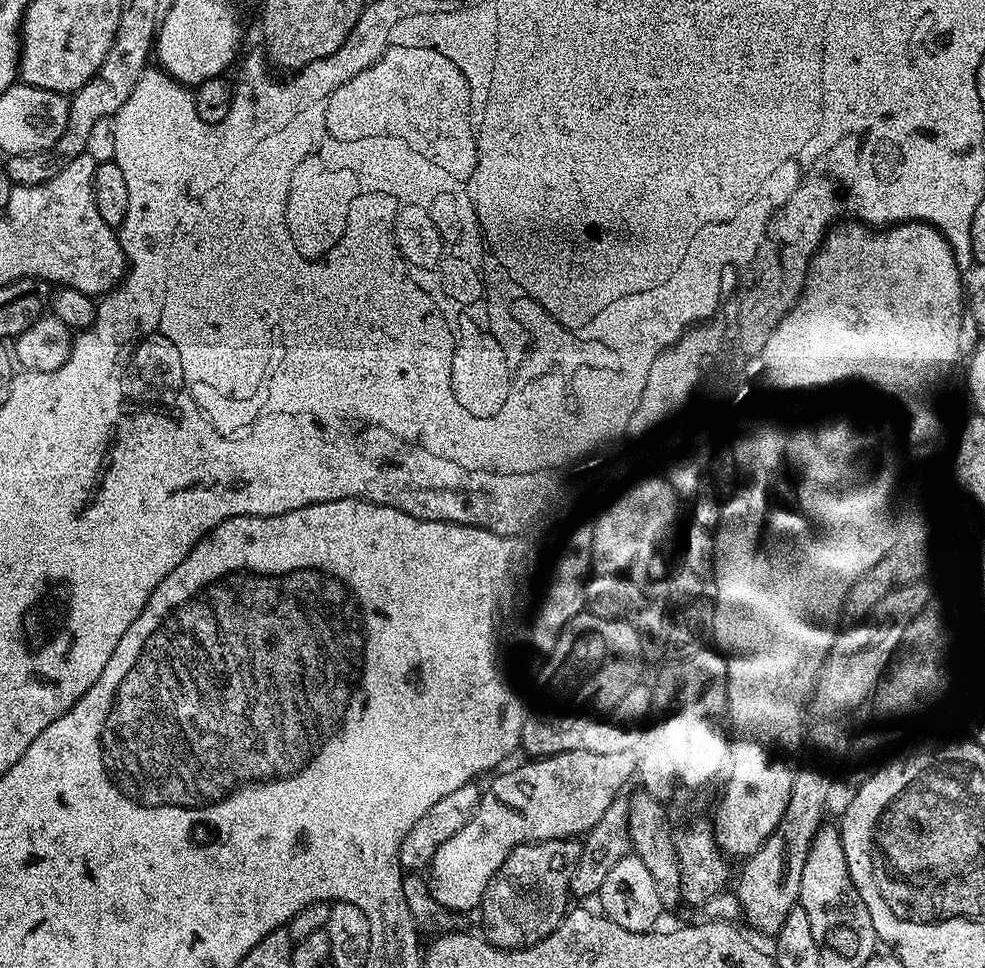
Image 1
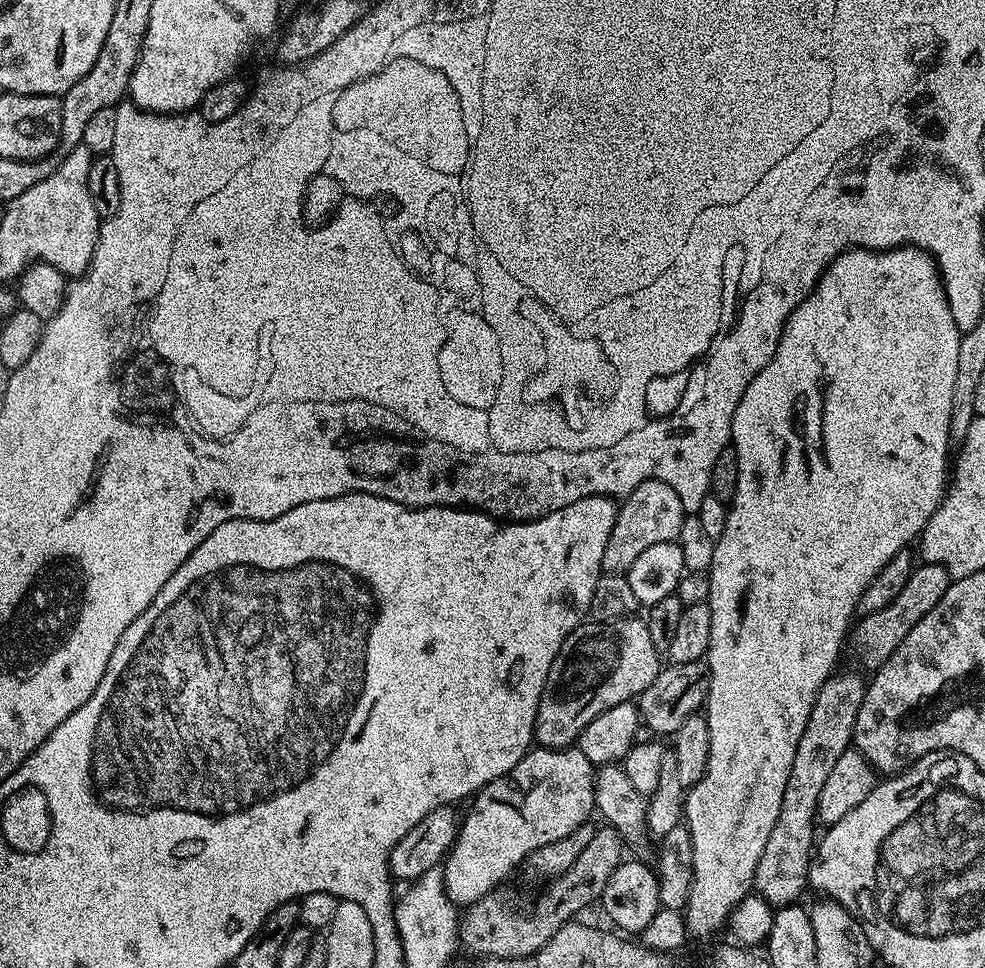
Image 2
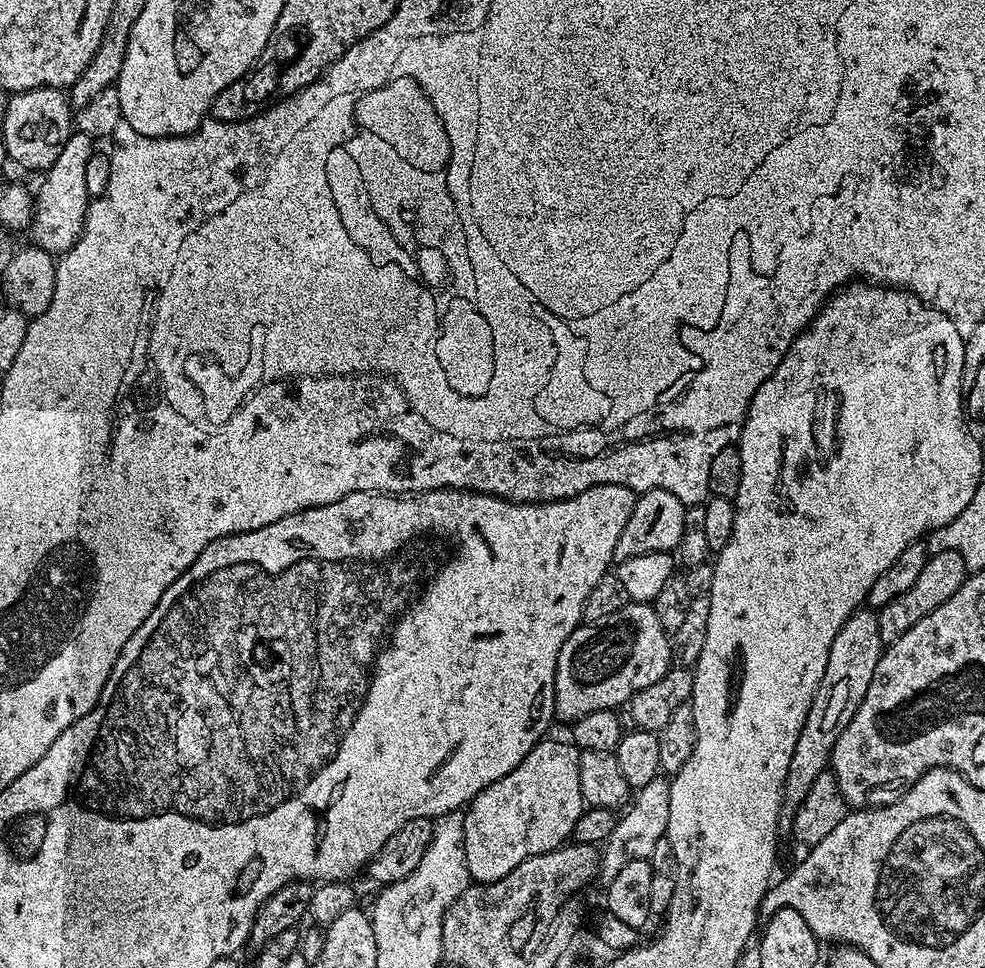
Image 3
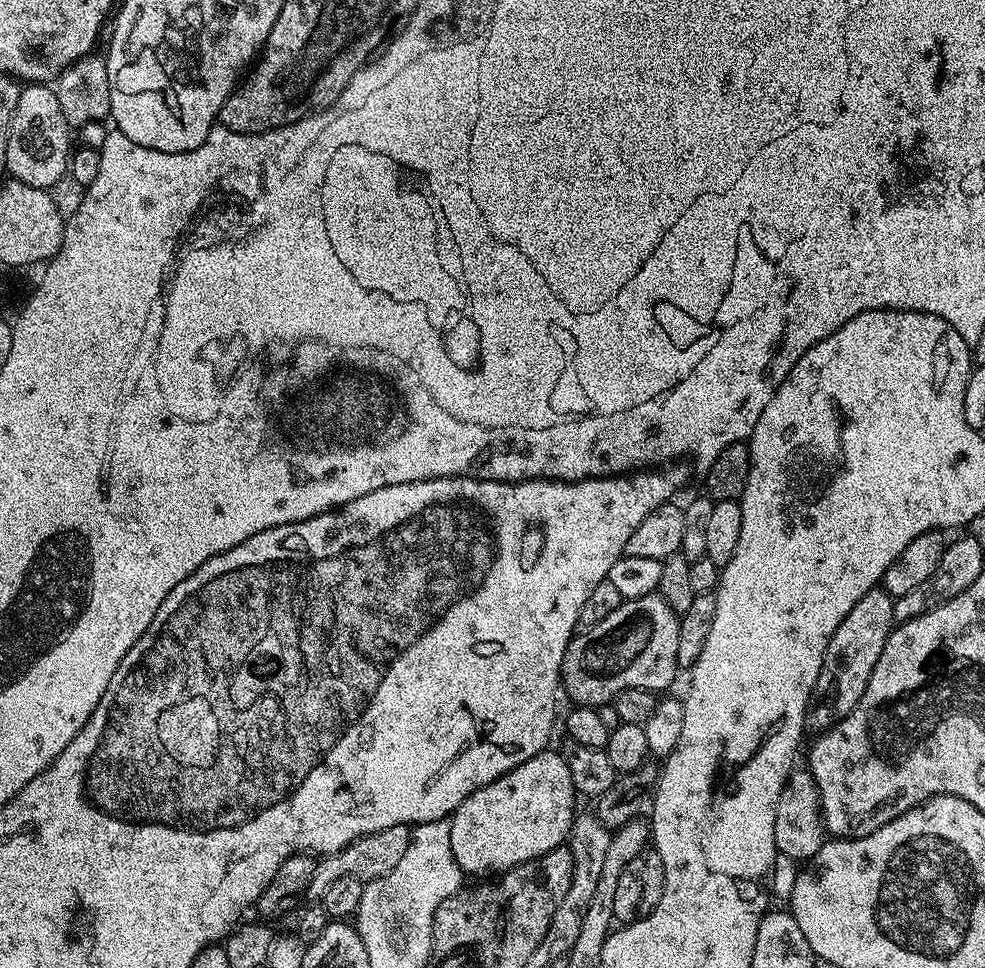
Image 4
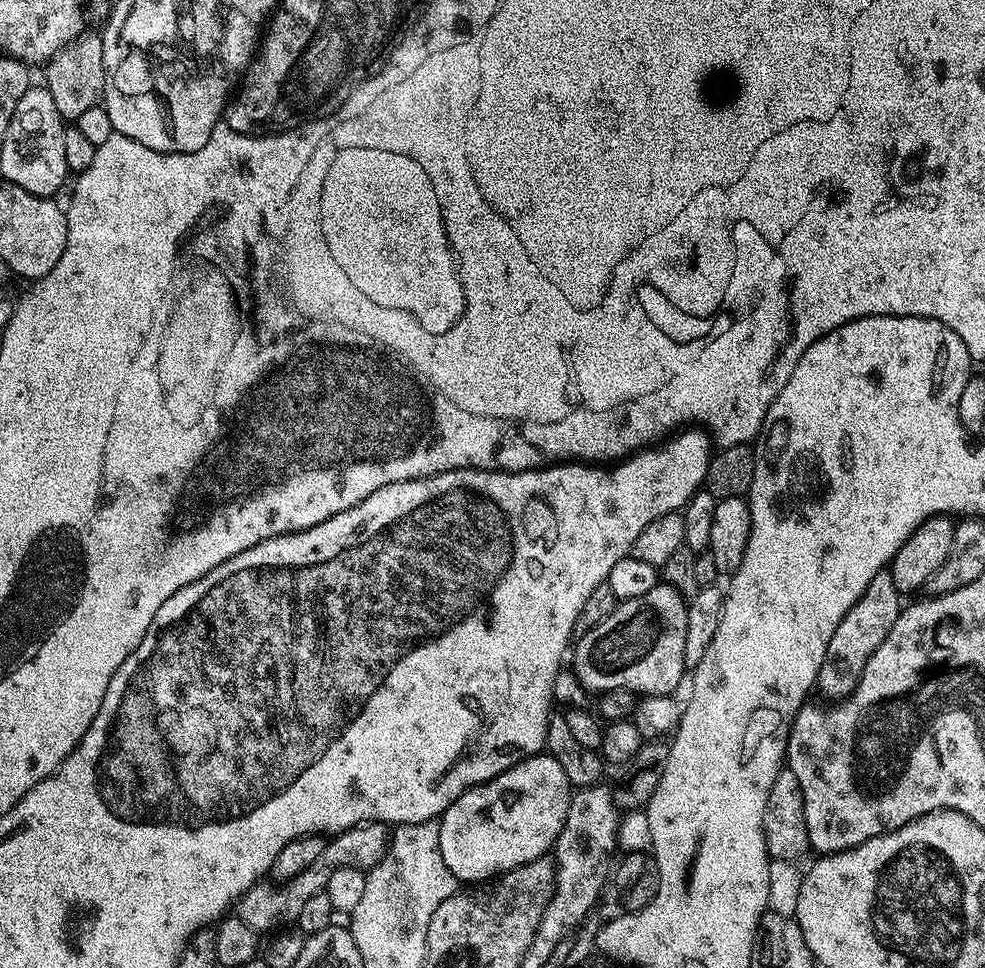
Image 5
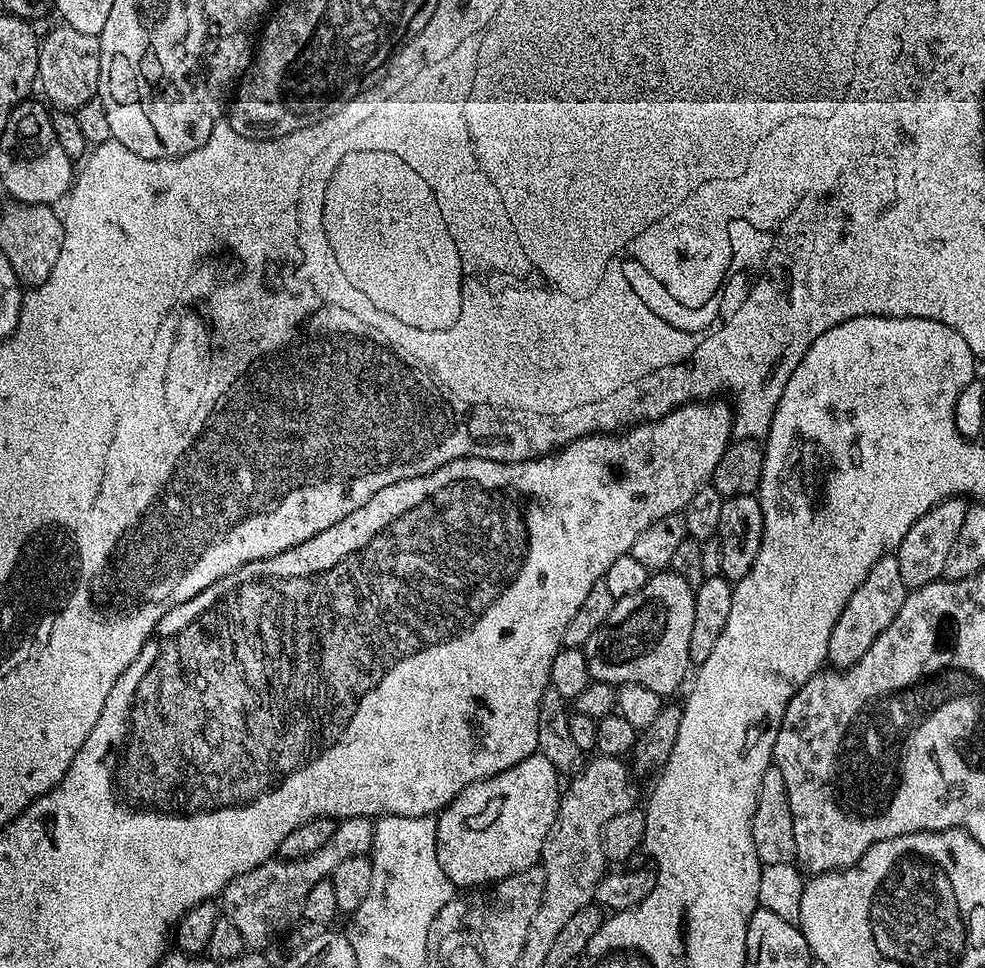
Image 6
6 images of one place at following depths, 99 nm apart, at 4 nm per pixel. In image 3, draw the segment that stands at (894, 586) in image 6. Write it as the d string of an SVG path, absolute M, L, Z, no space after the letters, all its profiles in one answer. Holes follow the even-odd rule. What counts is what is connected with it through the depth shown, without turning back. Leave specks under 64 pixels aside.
M875 611L853 612L842 630L838 630L830 646L830 658L826 658L826 674L822 674L822 682L806 714L802 734L798 734L794 754L790 757L790 770L784 783L784 802L789 809L796 809L804 801L806 794L810 794L810 786L814 786L814 778L829 767L834 742L838 742L842 730L850 726L850 718L854 718L862 698L866 698L866 690L870 690L874 670L885 647L880 636L880 618Z

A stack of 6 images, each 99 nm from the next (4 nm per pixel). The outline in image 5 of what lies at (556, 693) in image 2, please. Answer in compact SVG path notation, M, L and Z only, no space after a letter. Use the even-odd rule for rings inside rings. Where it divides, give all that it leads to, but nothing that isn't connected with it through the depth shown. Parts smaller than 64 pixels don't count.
M657 582L641 597L619 601L606 622L598 622L586 638L575 641L570 664L572 660L581 686L589 688L593 694L625 688L644 696L672 696L680 679L686 676L687 613L684 597L663 582Z

